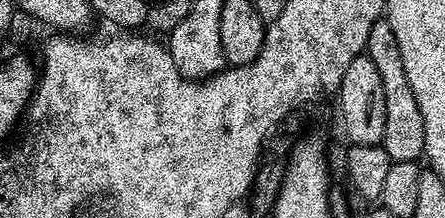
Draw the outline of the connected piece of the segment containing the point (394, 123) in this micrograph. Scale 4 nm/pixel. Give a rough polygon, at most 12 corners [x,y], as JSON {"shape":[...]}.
{"shape":[[372,25],[364,53],[384,84],[391,163],[421,160],[424,117],[404,74],[396,33]]}

